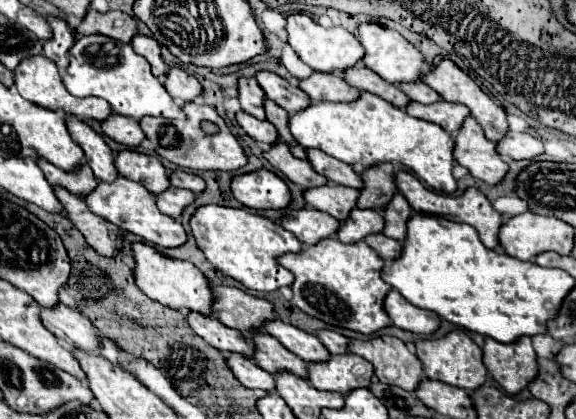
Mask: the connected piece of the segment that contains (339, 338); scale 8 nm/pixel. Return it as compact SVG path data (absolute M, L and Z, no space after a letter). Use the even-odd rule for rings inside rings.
M320 330L316 334L320 338L320 342L330 350L330 354L346 354L348 352L348 338L338 334L338 332L332 332L332 330Z

